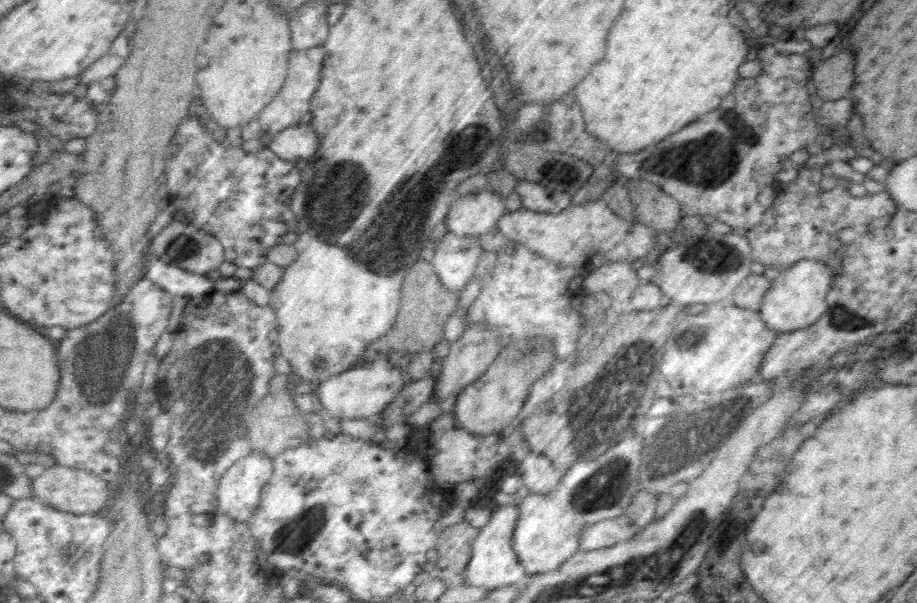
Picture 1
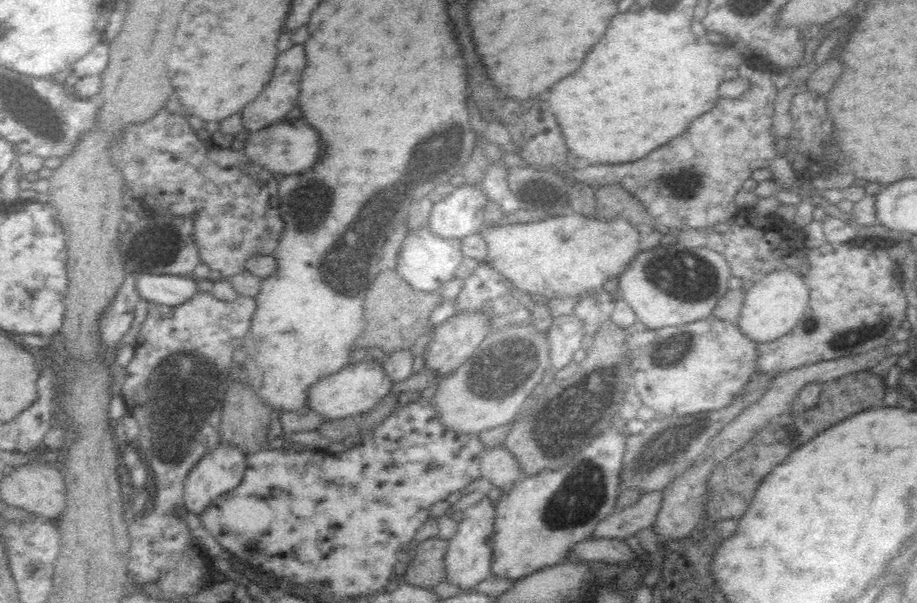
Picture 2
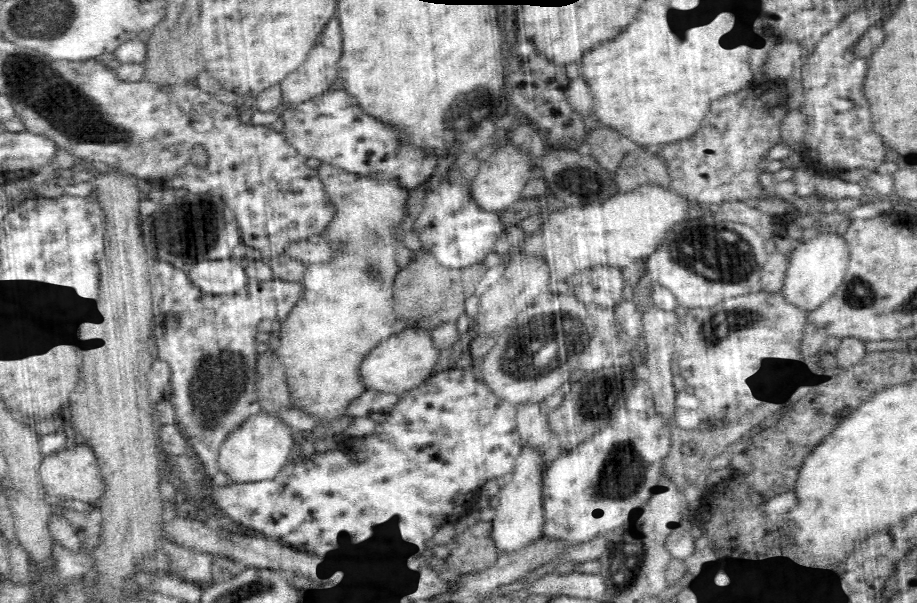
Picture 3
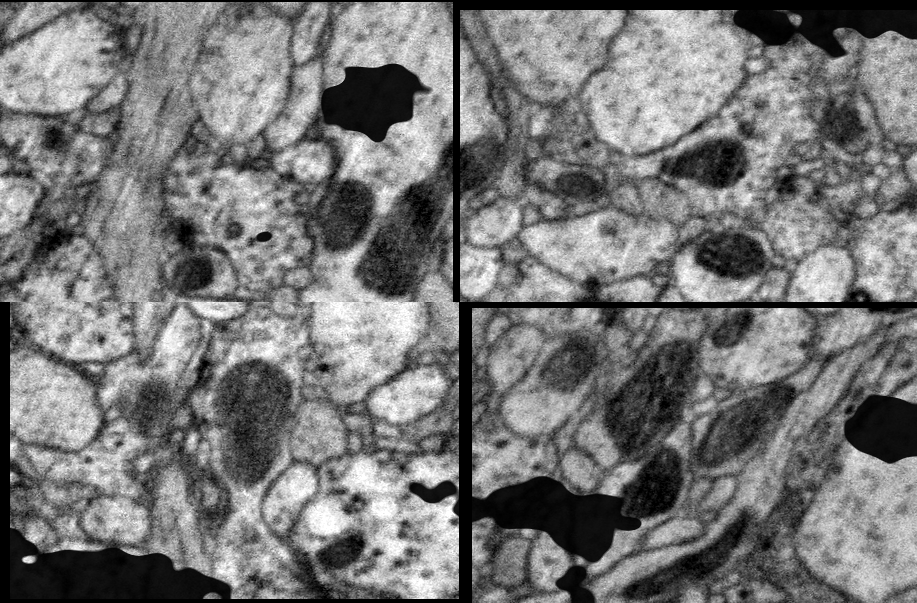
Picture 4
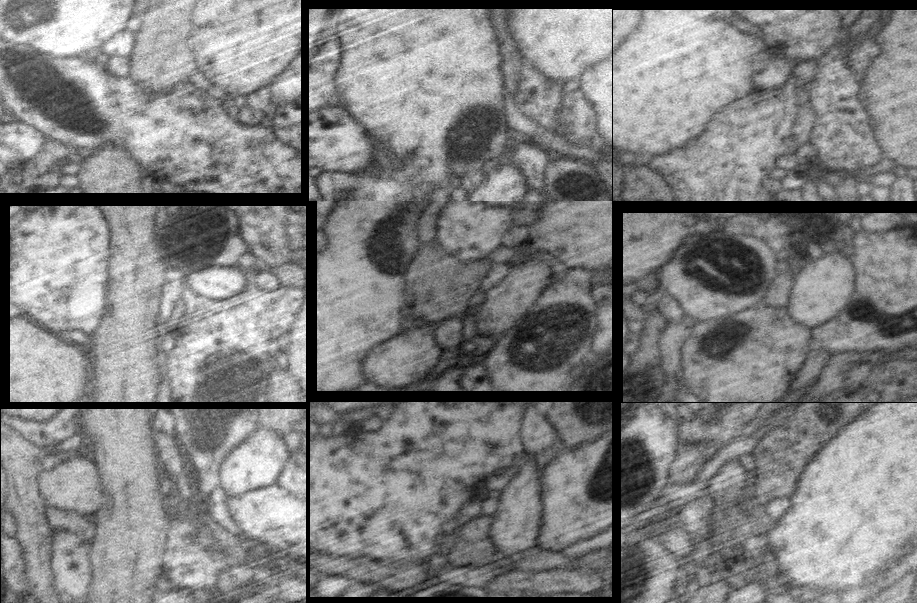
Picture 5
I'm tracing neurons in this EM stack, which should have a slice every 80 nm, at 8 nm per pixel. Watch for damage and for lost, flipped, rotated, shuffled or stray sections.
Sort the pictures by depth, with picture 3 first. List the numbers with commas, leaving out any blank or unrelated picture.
3, 5, 2, 4, 1

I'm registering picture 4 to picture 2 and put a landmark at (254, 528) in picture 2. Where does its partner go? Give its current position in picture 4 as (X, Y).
(337, 533)

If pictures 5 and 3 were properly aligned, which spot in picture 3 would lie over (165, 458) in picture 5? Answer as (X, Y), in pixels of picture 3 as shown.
(165, 452)

